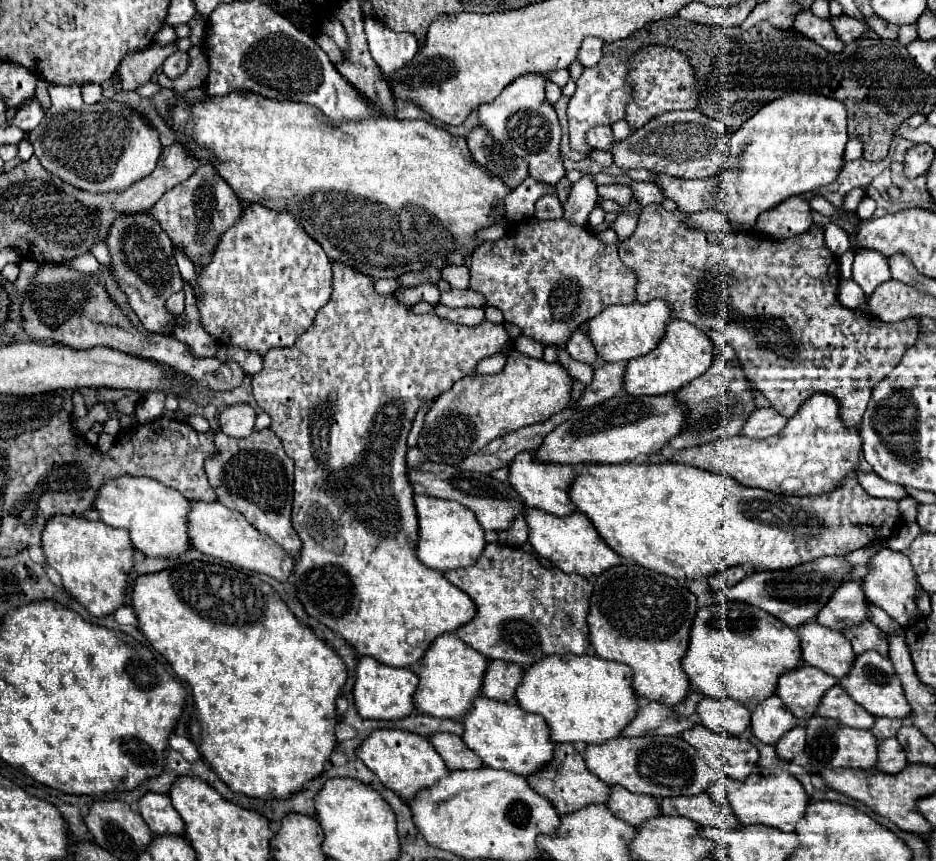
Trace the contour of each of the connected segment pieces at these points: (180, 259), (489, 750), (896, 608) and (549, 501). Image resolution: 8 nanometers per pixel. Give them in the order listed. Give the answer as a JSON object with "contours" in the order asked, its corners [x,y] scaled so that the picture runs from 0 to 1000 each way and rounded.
{"contours":[[[[185,283],[185,295],[187,295],[187,302],[189,302],[189,309],[191,309],[191,316],[193,316],[196,325],[204,328],[206,339],[208,339],[208,309],[206,309],[206,304],[200,300],[196,288],[191,288],[189,283]]],[[[510,808],[503,815],[503,825],[495,832],[495,846],[495,862],[525,892],[537,892],[563,901],[589,883],[591,862],[587,859],[582,836],[574,829],[561,827],[552,818]]],[[[918,611],[926,623],[931,623],[928,634],[935,636],[935,643],[928,648],[928,664],[924,667],[924,671],[920,674],[920,683],[924,688],[924,695],[928,699],[933,699],[935,704],[943,706],[958,725],[969,727],[969,725],[978,725],[978,720],[982,720],[982,708],[978,704],[978,690],[982,685],[982,678],[978,674],[978,664],[969,650],[969,646],[965,641],[956,641],[948,634],[948,627],[941,620],[941,613],[933,613],[933,611]]],[[[554,525],[546,539],[544,539],[544,560],[550,567],[550,571],[554,574],[554,578],[569,590],[578,590],[582,595],[589,597],[610,597],[610,592],[614,592],[614,588],[608,581],[608,562],[614,555],[614,546],[606,539],[589,539],[589,537],[576,537],[569,525]]]]}

